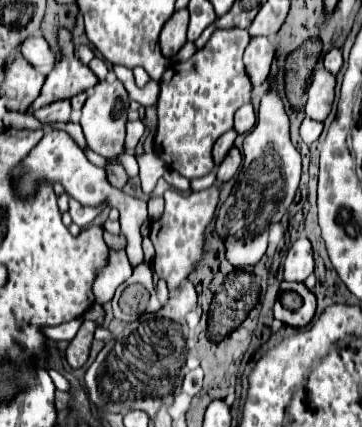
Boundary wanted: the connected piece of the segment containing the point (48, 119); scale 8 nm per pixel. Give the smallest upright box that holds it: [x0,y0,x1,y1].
[33,100,71,130]

